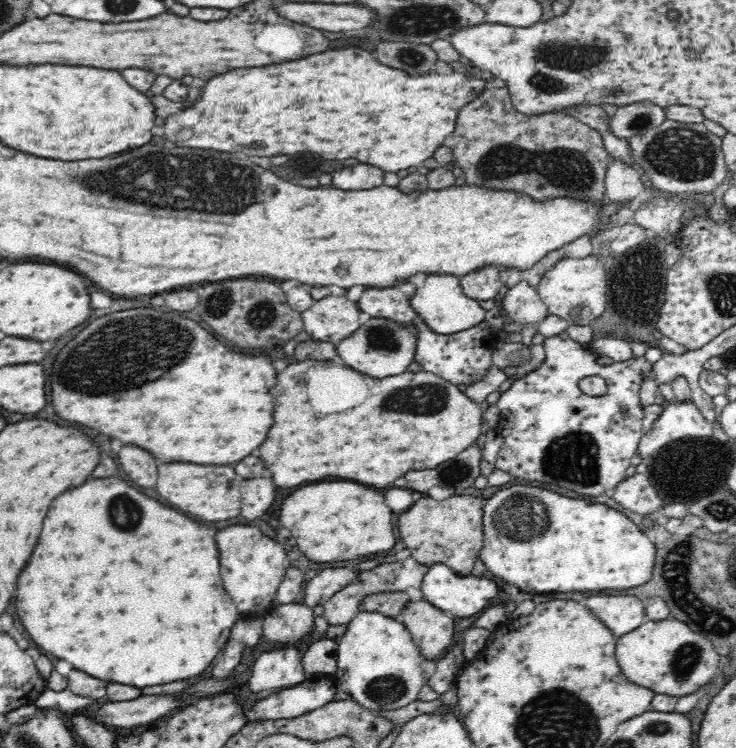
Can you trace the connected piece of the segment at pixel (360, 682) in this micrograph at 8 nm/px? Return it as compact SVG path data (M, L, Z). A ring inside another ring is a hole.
M359 610L347 624L344 634L335 641L337 642L337 668L332 677L337 690L347 692L352 700L372 711L396 710L418 700L418 693L427 680L424 678L424 668L422 668L425 658L404 623L384 616L380 612Z

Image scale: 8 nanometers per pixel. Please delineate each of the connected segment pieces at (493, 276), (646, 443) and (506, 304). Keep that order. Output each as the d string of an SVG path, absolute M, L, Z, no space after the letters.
M494 266L474 270L458 279L464 295L476 301L493 300L498 296L503 283L500 280L499 270Z
M676 401L666 406L652 428L641 436L637 452L649 463L656 450L681 438L712 437L712 429L693 401Z
M520 281L518 285L509 288L502 298L502 308L514 323L522 326L536 325L549 316L549 310L537 290L526 281Z

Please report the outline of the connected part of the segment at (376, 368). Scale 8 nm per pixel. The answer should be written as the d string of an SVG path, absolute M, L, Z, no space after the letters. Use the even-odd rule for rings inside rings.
M365 318L362 326L348 338L336 344L337 354L343 364L372 378L384 378L402 374L415 362L416 329L398 326L386 318Z

